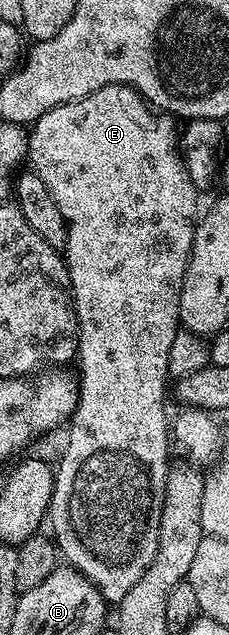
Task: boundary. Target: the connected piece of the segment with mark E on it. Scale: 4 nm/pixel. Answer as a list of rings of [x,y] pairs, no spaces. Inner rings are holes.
[[[105,86],[96,92],[92,92],[88,96],[84,96],[75,102],[68,104],[60,104],[56,108],[52,108],[48,112],[44,112],[44,116],[40,116],[40,120],[36,120],[28,130],[28,162],[31,162],[33,173],[40,176],[40,180],[44,180],[44,184],[48,188],[48,192],[52,192],[52,200],[56,200],[56,208],[60,208],[60,216],[64,216],[66,221],[66,248],[64,251],[64,261],[66,264],[66,275],[70,278],[69,291],[74,308],[74,314],[78,318],[78,353],[76,355],[76,363],[82,369],[82,378],[78,382],[78,406],[74,409],[74,413],[68,419],[68,427],[70,426],[70,435],[66,438],[66,447],[62,450],[62,459],[56,462],[56,473],[54,475],[54,495],[50,501],[50,508],[48,511],[48,526],[52,531],[52,537],[60,551],[61,557],[65,559],[69,565],[74,569],[79,570],[91,584],[97,588],[102,597],[106,599],[107,603],[120,604],[124,600],[124,596],[128,596],[128,592],[132,592],[132,586],[140,580],[140,576],[144,576],[144,572],[148,572],[148,568],[156,560],[158,555],[158,541],[160,540],[160,520],[162,519],[162,509],[164,508],[164,500],[166,499],[166,475],[170,473],[172,466],[170,462],[170,448],[172,449],[172,434],[168,429],[168,418],[166,422],[166,382],[170,378],[168,372],[168,352],[172,348],[172,340],[176,340],[180,329],[178,321],[178,305],[180,304],[180,288],[184,284],[184,272],[188,268],[188,260],[192,252],[192,240],[194,239],[194,228],[196,219],[199,217],[200,209],[198,210],[198,198],[200,192],[192,184],[192,180],[188,176],[186,166],[182,162],[182,155],[179,147],[176,145],[176,126],[169,117],[163,116],[161,113],[155,112],[144,99],[139,96],[135,90],[130,86]]]

